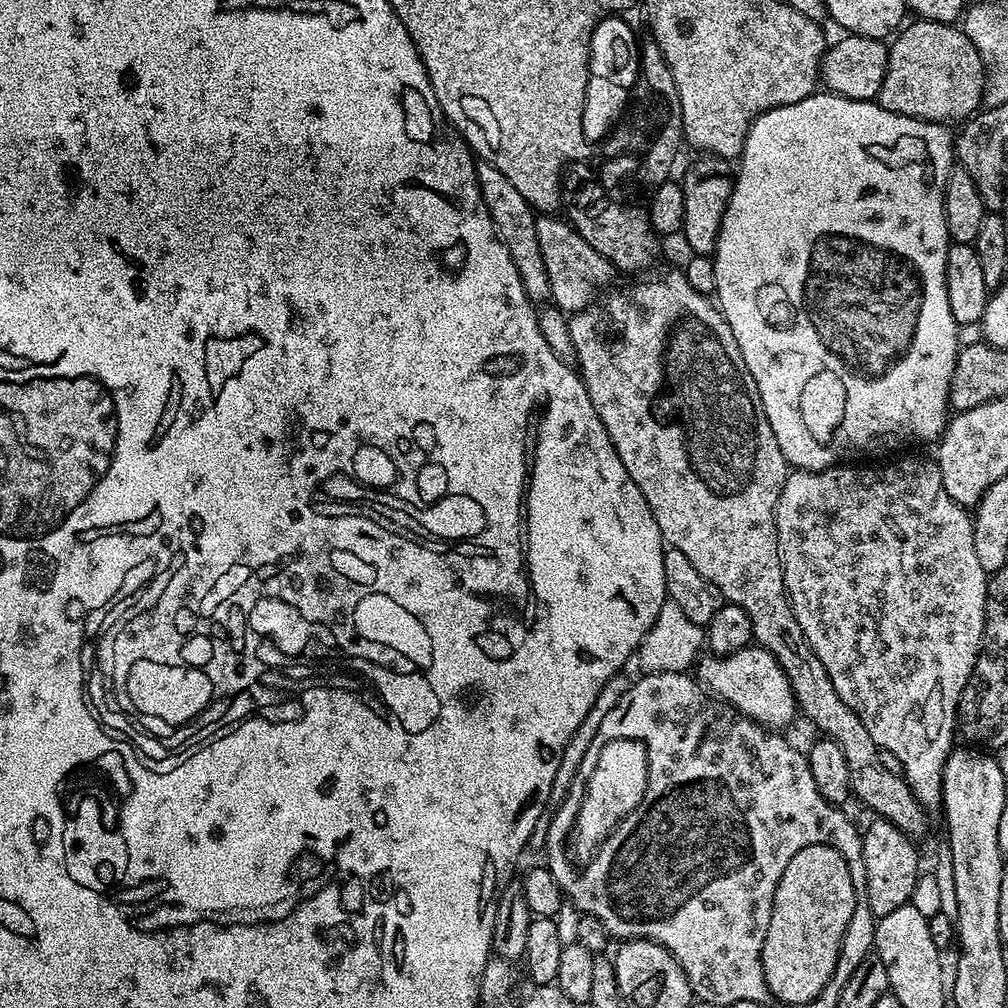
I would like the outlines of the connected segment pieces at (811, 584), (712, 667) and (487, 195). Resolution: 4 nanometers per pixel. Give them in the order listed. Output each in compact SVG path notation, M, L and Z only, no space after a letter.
M896 460L893 464L880 464L877 468L840 468L833 466L820 472L803 470L789 471L780 491L776 507L776 533L780 547L780 561L784 563L784 585L788 591L788 601L802 626L804 640L814 650L818 662L826 666L838 698L858 714L862 726L870 730L880 751L889 751L901 763L901 773L908 783L917 803L924 810L939 809L944 798L944 767L948 756L954 751L952 739L957 739L956 707L962 690L976 665L976 658L982 651L984 642L984 611L988 597L989 573L982 570L978 554L974 551L973 517L969 509L963 508L942 486L939 466L928 460Z
M749 646L738 654L723 658L708 654L699 661L699 668L699 683L711 695L769 730L784 730L792 715L797 715L796 695L790 690L786 674L782 674L776 659L762 647Z
M480 162L476 165L476 177L480 183L480 193L484 199L486 210L490 214L492 224L496 228L498 238L506 246L518 274L522 278L522 286L528 299L533 302L547 301L552 295L550 290L550 274L546 274L546 262L542 262L542 246L538 246L537 213L531 204L518 194L518 189L493 164Z

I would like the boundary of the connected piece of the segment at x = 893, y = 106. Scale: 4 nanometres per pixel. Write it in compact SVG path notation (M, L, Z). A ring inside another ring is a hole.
M919 18L913 21L905 23L888 44L888 65L878 97L880 107L919 120L969 119L981 107L986 87L984 60L972 45L973 37L956 24Z

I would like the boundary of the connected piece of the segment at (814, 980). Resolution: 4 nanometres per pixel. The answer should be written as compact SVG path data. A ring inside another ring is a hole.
M825 844L803 847L794 854L779 879L775 898L772 900L770 926L763 942L763 974L768 991L786 1003L794 1006L806 1006L816 999L826 982L836 972L837 958L840 957L841 943L844 940L846 926L853 917L856 905L856 891L849 867L845 859L834 847Z

